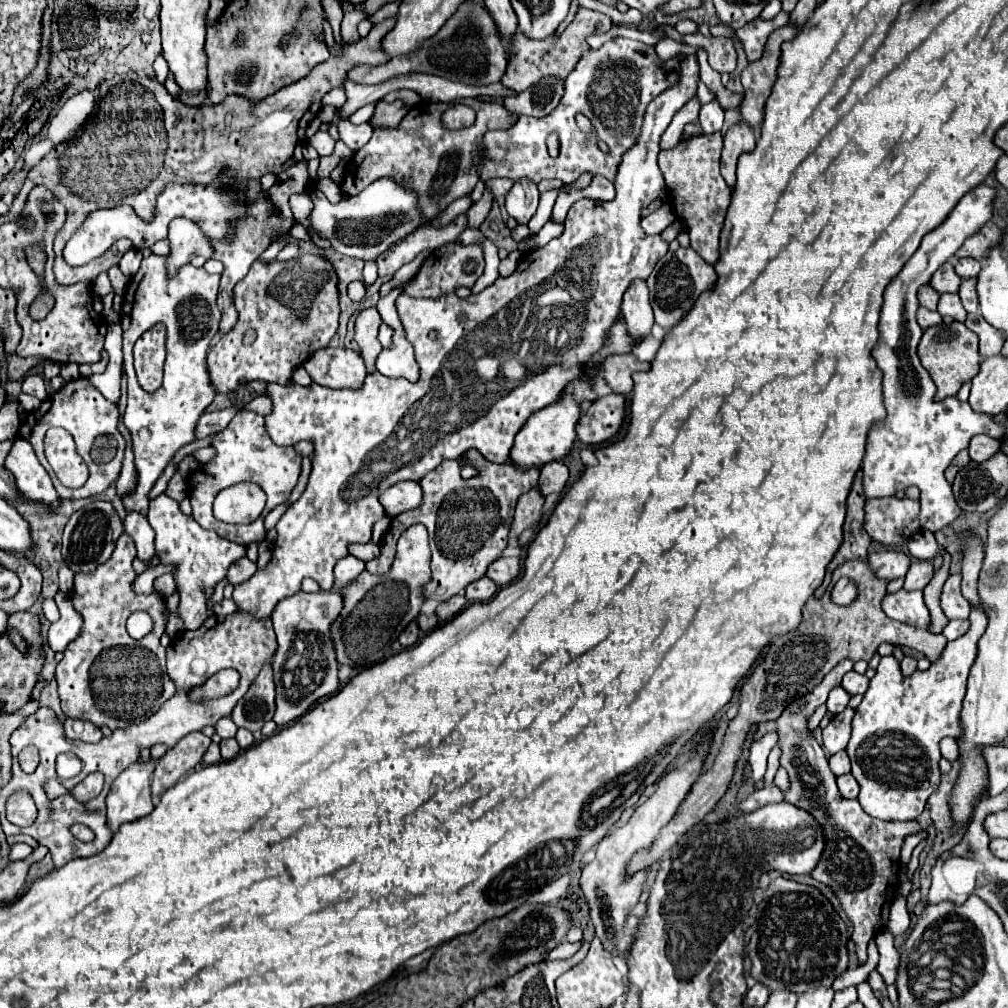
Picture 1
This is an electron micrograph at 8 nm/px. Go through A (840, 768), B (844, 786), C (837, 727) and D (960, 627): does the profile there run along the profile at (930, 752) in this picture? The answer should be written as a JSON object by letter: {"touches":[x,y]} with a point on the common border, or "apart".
{"A":{"touches":[849,760]},"B":{"touches":[857,783]},"C":{"touches":[851,729]},"D":{"touches":[964,633]}}

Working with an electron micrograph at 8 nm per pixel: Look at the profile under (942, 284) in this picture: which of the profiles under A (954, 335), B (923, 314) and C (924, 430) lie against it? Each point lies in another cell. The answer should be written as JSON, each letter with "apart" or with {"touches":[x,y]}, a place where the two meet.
{"A":"apart","B":"apart","C":{"touches":[936,269]}}

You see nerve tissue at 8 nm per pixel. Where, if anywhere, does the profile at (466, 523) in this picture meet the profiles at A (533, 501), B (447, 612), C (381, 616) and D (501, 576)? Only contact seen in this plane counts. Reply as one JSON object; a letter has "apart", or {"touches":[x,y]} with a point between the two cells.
{"A":{"touches":[515,508]},"B":{"touches":[449,598]},"C":{"touches":[395,554]},"D":{"touches":[490,564]}}

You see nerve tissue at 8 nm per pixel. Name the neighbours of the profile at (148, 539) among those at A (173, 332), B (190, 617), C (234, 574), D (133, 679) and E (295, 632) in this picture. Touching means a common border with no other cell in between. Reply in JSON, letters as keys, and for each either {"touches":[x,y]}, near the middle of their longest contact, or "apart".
{"A":{"touches":[137,511]},"B":{"touches":[153,531]},"C":"apart","D":{"touches":[133,541]},"E":"apart"}

